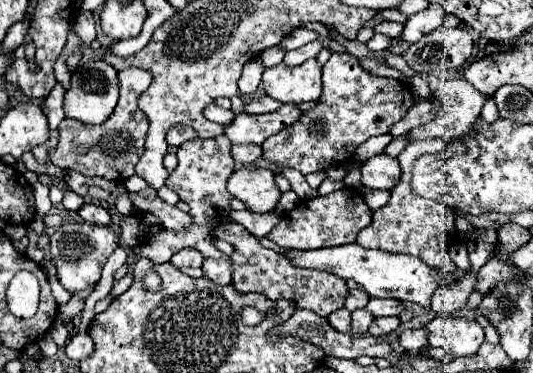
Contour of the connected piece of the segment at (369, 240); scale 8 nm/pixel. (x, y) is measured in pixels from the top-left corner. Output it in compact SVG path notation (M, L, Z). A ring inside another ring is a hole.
M423 139L423 141L413 141L409 143L401 155L397 157L399 165L401 165L401 181L391 189L391 199L385 207L377 209L373 215L373 223L369 227L365 227L363 231L359 231L357 235L357 243L365 249L381 249L381 251L403 251L409 255L419 255L419 249L423 249L423 261L429 263L429 241L437 239L445 239L445 235L455 235L455 215L449 207L445 207L443 203L419 197L413 193L411 189L411 171L415 161L425 155L425 153L439 153L443 151L443 139Z

